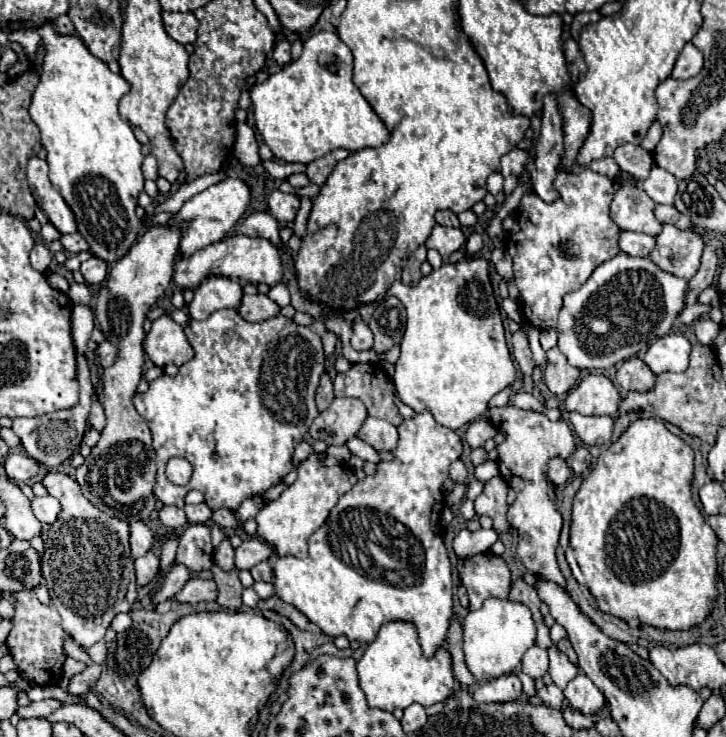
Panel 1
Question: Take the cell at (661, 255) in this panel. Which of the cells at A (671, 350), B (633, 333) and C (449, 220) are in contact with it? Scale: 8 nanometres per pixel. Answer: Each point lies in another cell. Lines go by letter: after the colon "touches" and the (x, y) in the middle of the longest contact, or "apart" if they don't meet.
A: apart
B: touches (665, 270)
C: apart

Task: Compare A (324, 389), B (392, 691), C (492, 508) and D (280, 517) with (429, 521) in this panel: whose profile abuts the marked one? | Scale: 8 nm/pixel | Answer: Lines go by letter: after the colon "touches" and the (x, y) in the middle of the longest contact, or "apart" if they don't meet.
A: apart
B: touches (417, 633)
C: apart
D: touches (318, 527)

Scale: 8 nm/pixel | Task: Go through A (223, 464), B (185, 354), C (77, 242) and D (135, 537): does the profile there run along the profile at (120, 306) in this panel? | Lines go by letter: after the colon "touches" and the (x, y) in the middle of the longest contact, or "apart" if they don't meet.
A: touches (152, 445)
B: touches (142, 346)
C: apart
D: touches (136, 519)

